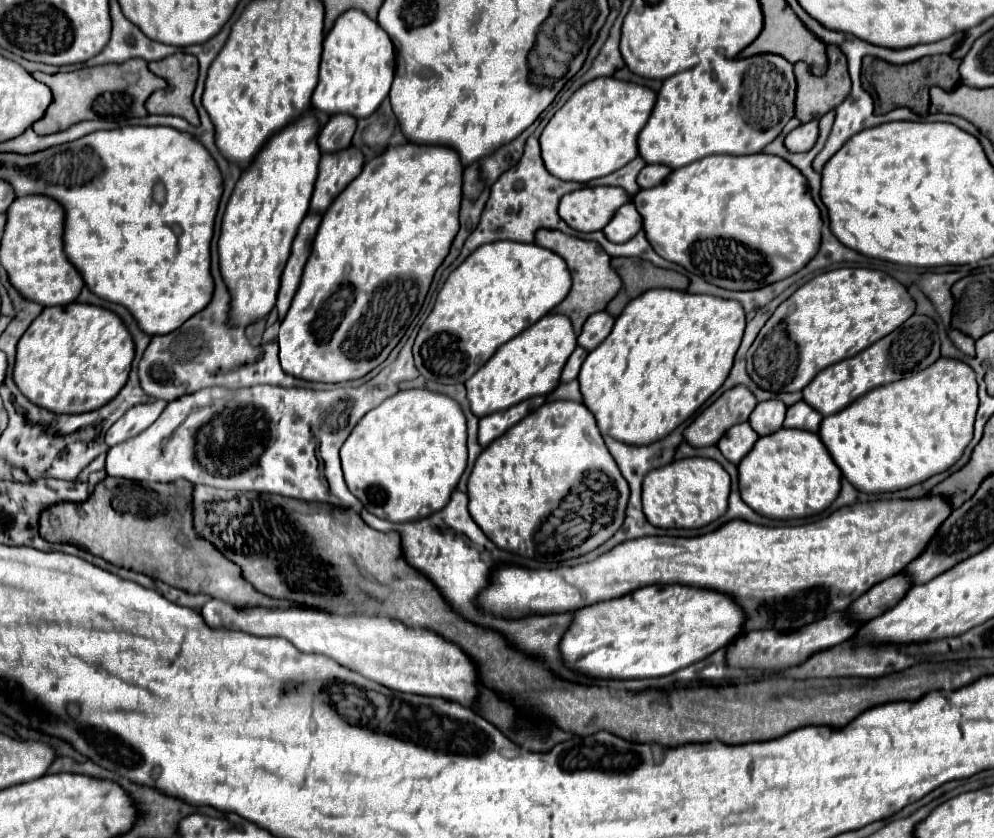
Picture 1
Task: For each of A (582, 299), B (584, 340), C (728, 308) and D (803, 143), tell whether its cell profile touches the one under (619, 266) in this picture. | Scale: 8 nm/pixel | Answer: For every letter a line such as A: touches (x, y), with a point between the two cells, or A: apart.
A: touches (620, 281)
B: touches (609, 313)
C: touches (648, 290)
D: apart

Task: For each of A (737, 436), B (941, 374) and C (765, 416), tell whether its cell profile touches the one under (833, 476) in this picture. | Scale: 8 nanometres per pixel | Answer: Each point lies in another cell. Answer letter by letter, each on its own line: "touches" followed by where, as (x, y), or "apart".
A: touches (748, 452)
B: touches (830, 454)
C: touches (771, 433)

